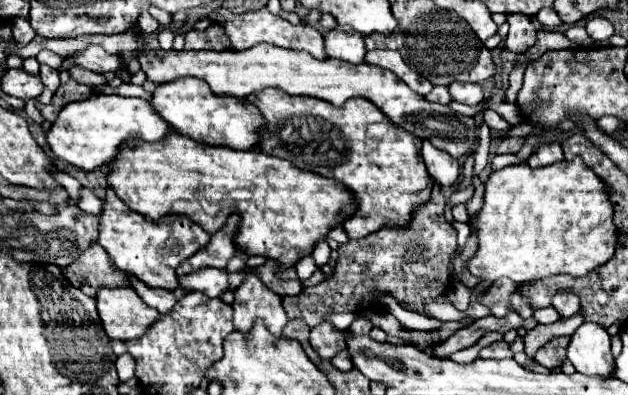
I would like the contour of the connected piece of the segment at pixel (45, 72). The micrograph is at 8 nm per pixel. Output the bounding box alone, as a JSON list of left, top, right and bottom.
[40,65,58,93]

